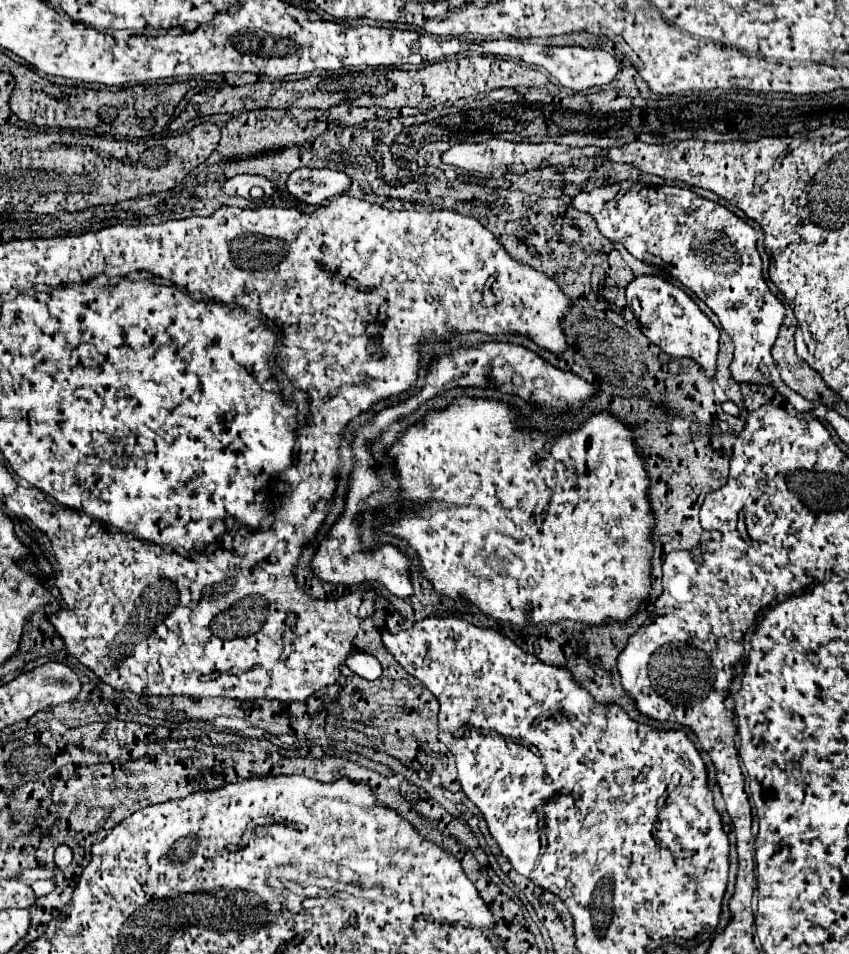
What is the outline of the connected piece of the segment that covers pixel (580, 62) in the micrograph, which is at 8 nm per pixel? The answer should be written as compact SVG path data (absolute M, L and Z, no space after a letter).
M506 39L506 55L522 59L528 65L540 65L548 69L564 87L572 91L586 91L590 87L602 87L614 81L618 71L618 61L614 55L602 49L586 49L586 47L546 47L546 45L532 45L514 39Z

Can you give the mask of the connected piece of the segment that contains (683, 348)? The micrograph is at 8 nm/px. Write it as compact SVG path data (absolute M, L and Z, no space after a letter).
M642 275L634 277L634 281L626 287L626 299L634 317L638 317L640 329L654 345L658 345L664 353L672 357L688 357L696 361L712 381L716 379L716 355L720 333L716 325L680 287L654 275Z

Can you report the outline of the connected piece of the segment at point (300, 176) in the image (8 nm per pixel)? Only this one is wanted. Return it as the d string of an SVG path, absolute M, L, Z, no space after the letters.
M296 169L286 181L288 193L304 203L322 205L322 201L342 195L350 189L352 179L332 169Z

